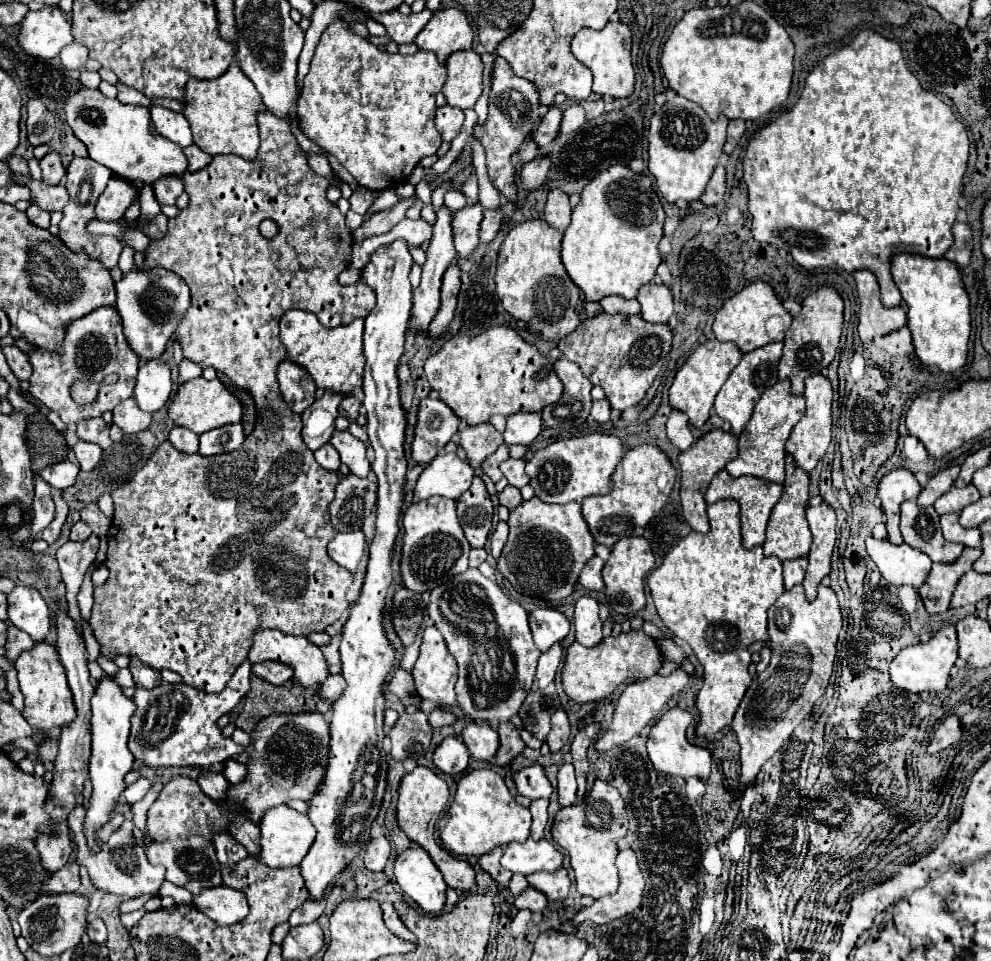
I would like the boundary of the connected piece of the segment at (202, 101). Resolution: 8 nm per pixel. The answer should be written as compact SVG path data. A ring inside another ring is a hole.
M236 61L218 79L212 81L190 79L186 83L184 101L186 101L184 115L190 121L196 145L200 145L210 155L234 153L248 161L256 159L256 151L260 147L258 115L264 111L264 105L260 93L254 89L250 81L246 81Z

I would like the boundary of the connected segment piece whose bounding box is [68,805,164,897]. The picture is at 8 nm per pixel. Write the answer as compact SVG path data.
M76 805L76 809L68 817L68 825L70 825L70 831L74 833L74 845L76 845L74 861L78 865L86 867L94 887L98 887L106 893L122 895L122 897L140 897L140 895L146 895L146 893L160 889L160 885L164 881L164 869L162 869L162 865L156 865L156 867L150 865L142 847L130 845L130 835L134 829L134 823L130 819L126 819L120 825L120 829L114 831L114 835L110 837L108 843L98 841L100 851L92 853L86 843L78 843L78 837L84 837L84 817L86 817L86 809L82 805Z

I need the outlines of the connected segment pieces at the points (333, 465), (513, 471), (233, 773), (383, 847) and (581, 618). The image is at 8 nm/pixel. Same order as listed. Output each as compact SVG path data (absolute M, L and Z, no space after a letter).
M328 441L324 443L318 451L314 451L314 457L316 461L324 467L324 469L330 469L330 471L338 471L340 467L340 457L338 457L338 451L334 449L334 445Z
M508 459L508 461L504 461L500 465L500 469L502 469L504 477L508 479L508 483L514 485L514 487L518 487L518 489L530 483L530 477L526 477L524 465L526 465L524 459Z
M228 759L226 765L224 765L224 777L234 785L234 783L240 783L242 777L246 775L246 767L234 759Z
M382 835L378 839L372 839L366 847L366 855L364 855L364 865L370 871L384 871L384 865L390 857L390 841Z
M580 597L574 611L576 641L584 647L594 647L602 641L602 621L598 617L598 601L592 597Z

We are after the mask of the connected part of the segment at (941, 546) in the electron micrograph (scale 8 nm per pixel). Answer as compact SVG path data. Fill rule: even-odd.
M906 501L902 505L900 531L910 547L926 553L934 563L952 563L964 549L962 545L948 543L944 539L940 515L932 507L922 509L914 501Z

